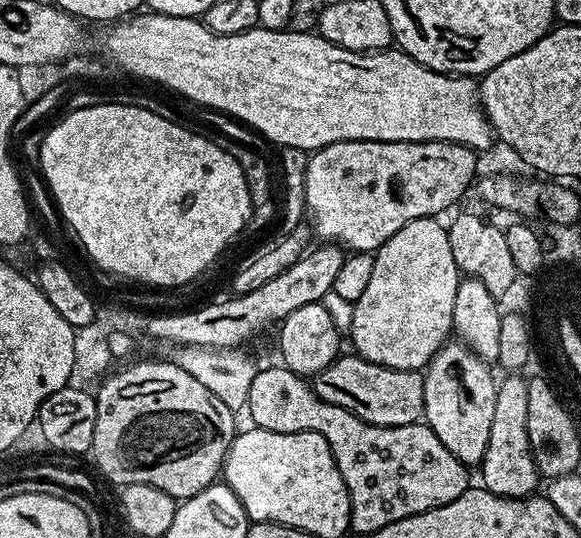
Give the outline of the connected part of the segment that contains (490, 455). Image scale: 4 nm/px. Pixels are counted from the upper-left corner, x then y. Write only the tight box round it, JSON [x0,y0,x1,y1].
[478,374,542,498]

